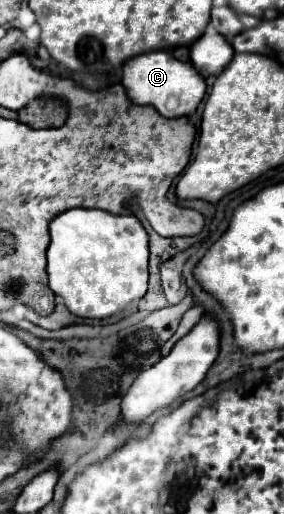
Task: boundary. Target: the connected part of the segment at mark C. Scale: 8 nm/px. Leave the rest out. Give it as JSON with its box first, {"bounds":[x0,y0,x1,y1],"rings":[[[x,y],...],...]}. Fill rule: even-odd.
{"bounds":[121,51,205,117],"rings":[[[153,51],[147,55],[137,55],[121,67],[121,83],[127,95],[137,105],[153,105],[163,117],[189,117],[195,113],[197,105],[205,97],[205,79],[193,69],[191,63],[177,61],[169,51]]]}

